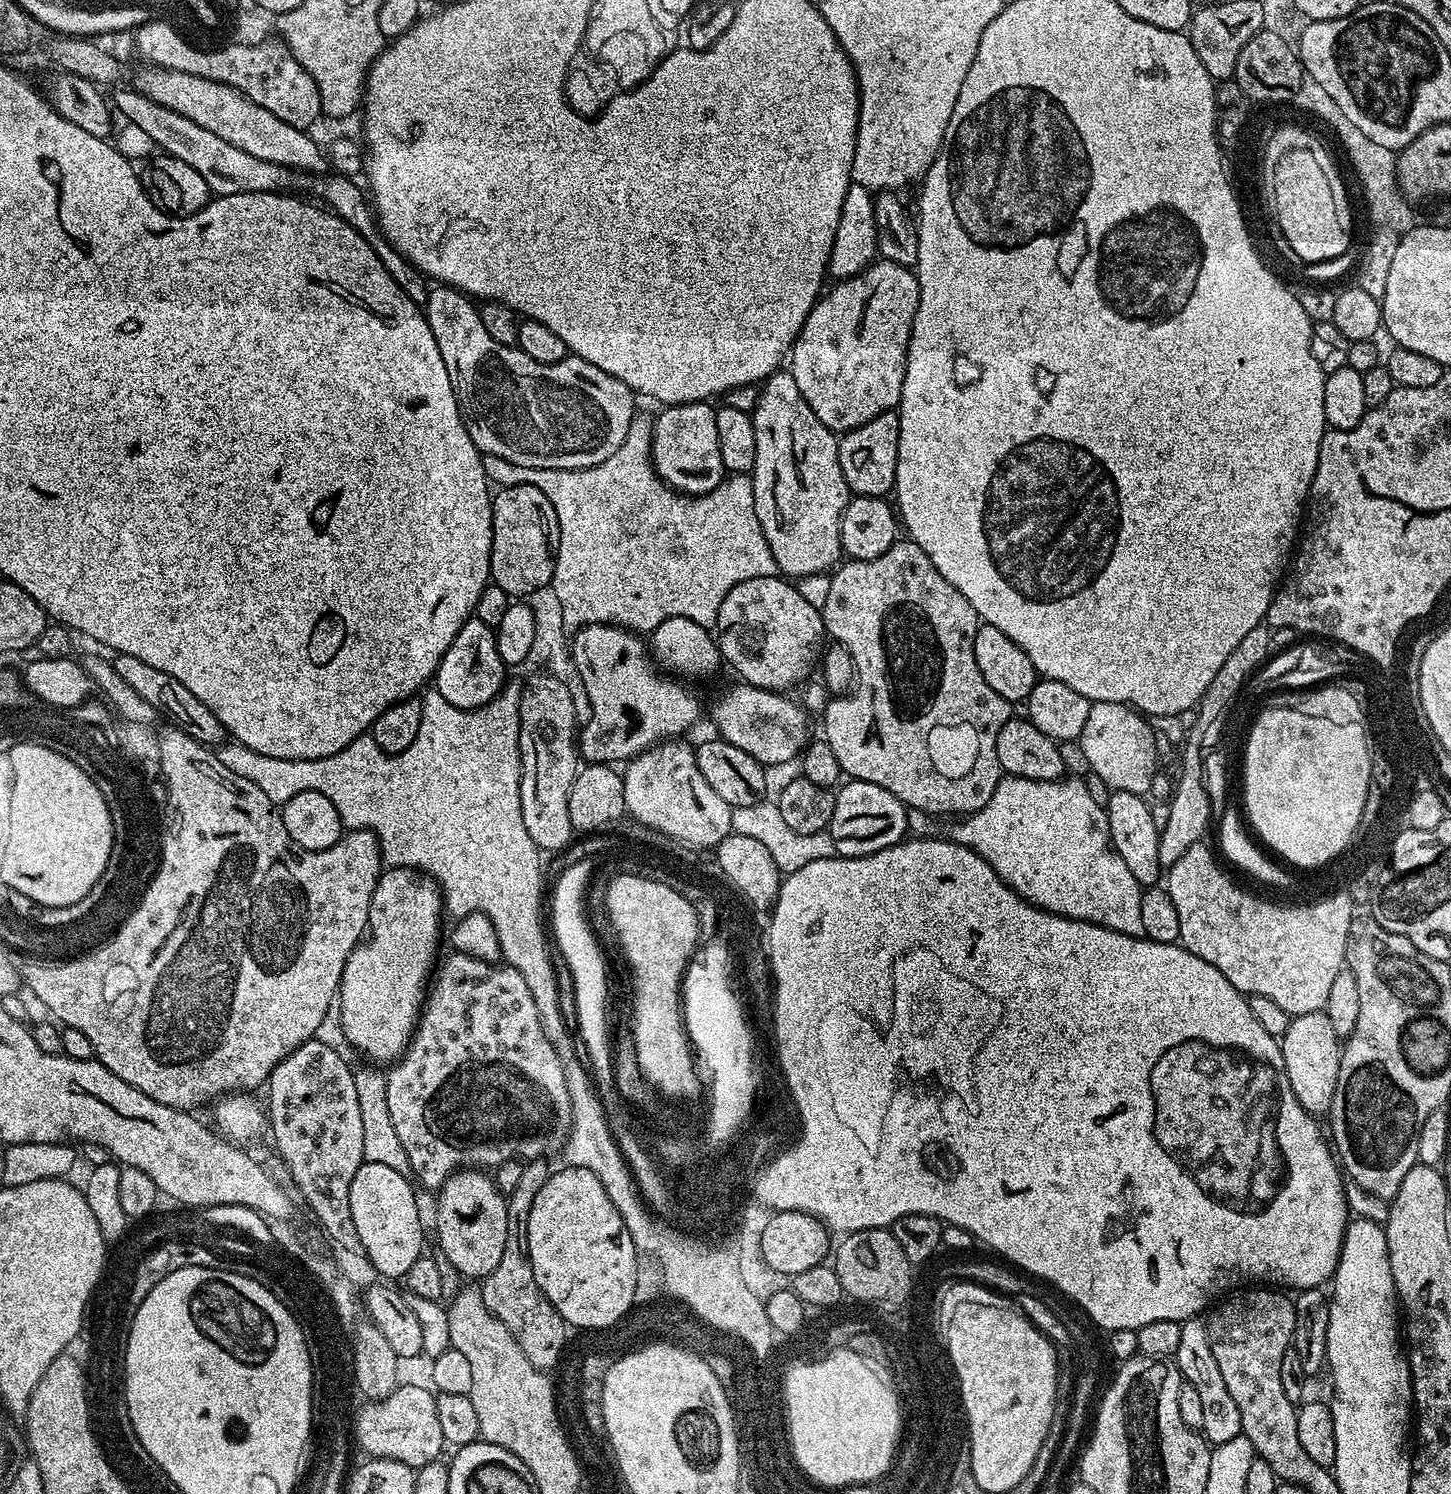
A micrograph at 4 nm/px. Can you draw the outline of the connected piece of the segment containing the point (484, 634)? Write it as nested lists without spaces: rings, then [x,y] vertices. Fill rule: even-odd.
[[[470,618],[464,623],[462,630],[458,630],[454,642],[450,642],[446,654],[442,654],[442,662],[434,677],[434,690],[438,694],[442,694],[442,698],[446,698],[446,702],[450,702],[450,706],[481,708],[490,703],[504,687],[506,683],[506,673],[504,674],[504,672],[506,672],[506,665],[502,662],[502,654],[498,654],[495,631],[490,626],[486,626],[486,622]]]

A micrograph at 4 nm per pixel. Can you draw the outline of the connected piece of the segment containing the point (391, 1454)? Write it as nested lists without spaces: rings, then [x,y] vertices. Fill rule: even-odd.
[[[401,1383],[384,1400],[373,1400],[363,1406],[365,1408],[356,1416],[356,1426],[354,1422],[354,1440],[368,1451],[369,1457],[397,1460],[414,1470],[441,1459],[440,1451],[445,1451],[446,1445],[431,1387]]]

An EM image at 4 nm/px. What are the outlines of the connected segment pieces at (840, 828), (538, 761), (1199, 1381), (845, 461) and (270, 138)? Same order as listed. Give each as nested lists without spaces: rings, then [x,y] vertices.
[[[849,779],[839,785],[834,802],[834,818],[830,818],[826,830],[832,835],[835,855],[869,856],[905,839],[908,816],[909,809],[898,798],[894,798],[890,790],[874,786],[874,782]]]
[[[540,670],[537,676],[532,676],[523,681],[521,690],[521,712],[520,712],[520,762],[521,762],[521,810],[522,822],[525,823],[526,831],[533,838],[538,848],[543,852],[560,852],[568,843],[574,839],[572,823],[570,822],[570,786],[574,786],[574,778],[579,774],[582,767],[582,757],[578,747],[578,723],[574,710],[574,699],[570,690],[556,676],[551,676],[547,671]]]
[[[1200,1318],[1185,1320],[1182,1323],[1182,1339],[1178,1342],[1178,1350],[1174,1363],[1180,1369],[1181,1377],[1198,1390],[1203,1405],[1203,1423],[1200,1428],[1209,1445],[1230,1442],[1230,1438],[1242,1433],[1242,1414],[1230,1398],[1230,1390],[1226,1390],[1226,1381],[1222,1379],[1222,1370],[1218,1370],[1218,1362],[1214,1362],[1214,1350],[1210,1350],[1210,1338],[1205,1321]]]
[[[895,411],[878,414],[878,418],[870,418],[870,422],[839,437],[838,462],[842,466],[849,493],[884,498],[895,489],[899,437],[900,417]]]
[[[144,66],[137,74],[134,84],[146,98],[190,118],[203,129],[218,134],[223,141],[230,142],[230,145],[236,146],[238,150],[252,154],[254,158],[280,163],[299,173],[324,174],[329,171],[330,161],[325,149],[313,142],[305,129],[290,126],[290,122],[282,122],[282,118],[277,118],[276,115],[270,114],[270,110],[258,106],[258,102],[246,98],[246,94],[242,94],[234,86],[186,74],[182,70],[155,66]]]

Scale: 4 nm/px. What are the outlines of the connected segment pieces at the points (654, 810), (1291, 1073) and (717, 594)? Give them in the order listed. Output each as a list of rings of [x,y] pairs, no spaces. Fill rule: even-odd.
[[[683,739],[665,740],[653,748],[647,748],[643,754],[634,757],[623,765],[624,778],[624,806],[627,815],[633,816],[637,825],[643,821],[654,824],[664,831],[679,835],[692,843],[720,844],[732,832],[732,807],[722,802],[721,796],[710,787],[710,782],[702,778],[702,770],[696,765],[696,750],[690,743],[683,744]]]
[[[1322,1010],[1294,1016],[1286,1034],[1279,1037],[1279,1042],[1282,1058],[1286,1062],[1286,1074],[1290,1078],[1290,1086],[1298,1102],[1302,1102],[1307,1112],[1331,1113],[1334,1090],[1338,1086],[1342,1038],[1334,1034],[1334,1026],[1330,1023],[1330,1018]]]
[[[644,410],[637,411],[630,422],[630,430],[626,430],[626,438],[622,442],[622,446],[618,446],[618,450],[614,450],[614,454],[610,454],[610,458],[606,458],[606,462],[602,462],[598,466],[590,466],[589,468],[575,468],[574,470],[550,470],[549,468],[527,468],[526,466],[518,466],[514,462],[506,462],[506,458],[498,458],[497,456],[484,456],[484,473],[488,479],[489,485],[507,486],[509,484],[529,484],[538,490],[542,490],[542,494],[546,494],[546,498],[550,498],[550,506],[554,506],[554,514],[558,514],[558,530],[560,531],[560,545],[556,551],[556,565],[554,566],[554,574],[552,575],[551,588],[558,596],[562,604],[562,614],[567,619],[567,627],[572,630],[579,630],[588,624],[615,624],[617,628],[627,628],[630,632],[637,634],[650,634],[662,622],[666,622],[666,618],[690,618],[690,622],[698,622],[698,626],[711,629],[715,625],[718,618],[718,610],[722,606],[722,602],[726,598],[726,594],[730,594],[730,590],[734,590],[734,586],[738,586],[738,582],[746,582],[750,578],[757,576],[758,578],[766,578],[767,576],[777,575],[778,569],[774,562],[774,554],[770,554],[770,546],[766,542],[766,534],[762,534],[762,526],[758,522],[758,514],[754,510],[754,486],[752,485],[751,475],[748,474],[732,474],[720,481],[720,485],[714,490],[710,490],[701,496],[690,496],[683,492],[677,492],[671,488],[666,481],[656,472],[656,468],[652,465],[652,426],[654,420],[650,415],[647,416]]]

